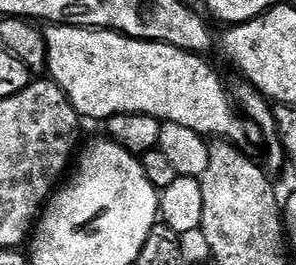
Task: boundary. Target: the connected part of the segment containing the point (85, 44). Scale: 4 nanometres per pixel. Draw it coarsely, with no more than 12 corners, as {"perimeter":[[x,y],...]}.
{"perimeter":[[49,24],[82,119],[146,114],[244,143],[227,86],[171,44]]}

